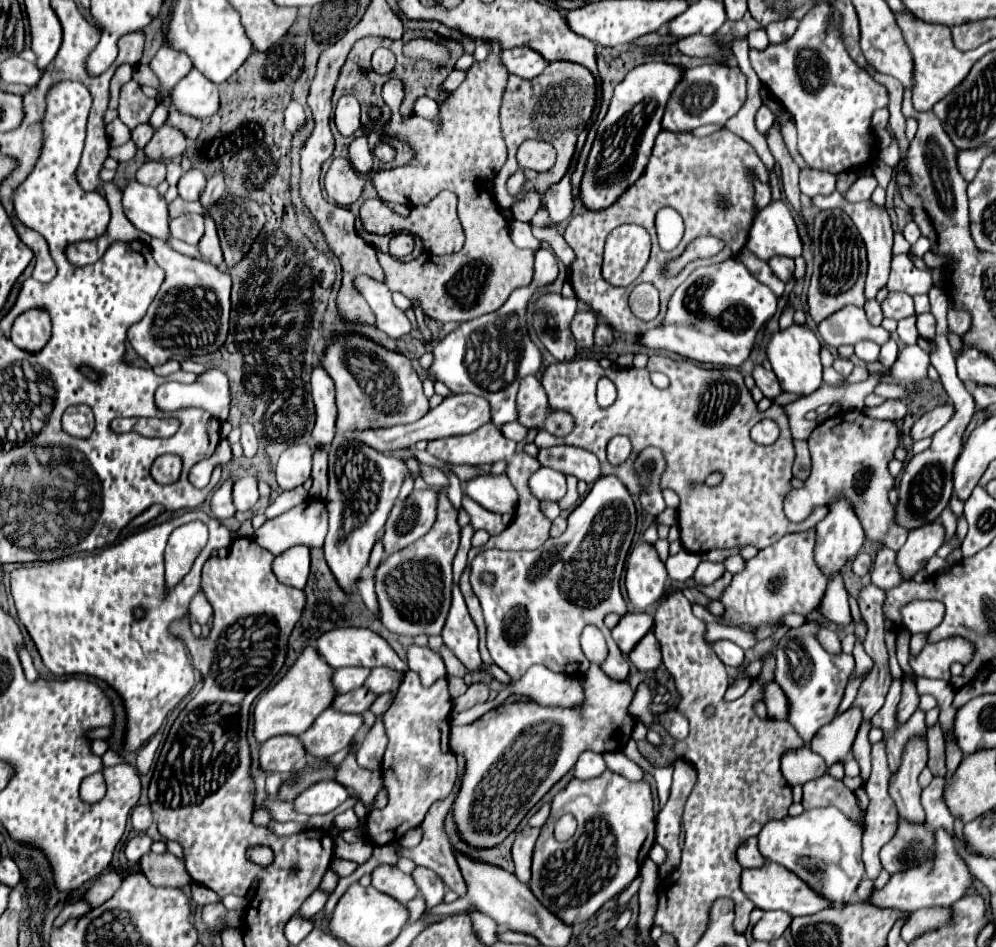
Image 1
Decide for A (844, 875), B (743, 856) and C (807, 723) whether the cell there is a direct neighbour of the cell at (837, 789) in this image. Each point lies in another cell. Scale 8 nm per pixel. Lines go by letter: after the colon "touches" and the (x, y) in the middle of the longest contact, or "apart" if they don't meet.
A: touches (837, 808)
B: apart
C: apart

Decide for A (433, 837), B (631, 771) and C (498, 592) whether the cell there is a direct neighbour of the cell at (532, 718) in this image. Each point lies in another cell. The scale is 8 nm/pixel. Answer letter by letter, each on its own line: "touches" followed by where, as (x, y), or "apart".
A: touches (452, 803)
B: touches (611, 751)
C: touches (609, 676)

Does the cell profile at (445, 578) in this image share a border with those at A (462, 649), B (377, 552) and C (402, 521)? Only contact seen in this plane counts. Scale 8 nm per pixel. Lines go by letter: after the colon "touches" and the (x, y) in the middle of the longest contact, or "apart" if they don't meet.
A: touches (448, 608)
B: touches (379, 564)
C: touches (425, 533)

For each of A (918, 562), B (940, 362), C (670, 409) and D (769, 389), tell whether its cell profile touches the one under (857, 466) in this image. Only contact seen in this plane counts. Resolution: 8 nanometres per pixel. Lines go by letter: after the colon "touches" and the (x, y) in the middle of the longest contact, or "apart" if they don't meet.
A: touches (905, 541)
B: touches (897, 521)
C: touches (783, 510)
D: apart

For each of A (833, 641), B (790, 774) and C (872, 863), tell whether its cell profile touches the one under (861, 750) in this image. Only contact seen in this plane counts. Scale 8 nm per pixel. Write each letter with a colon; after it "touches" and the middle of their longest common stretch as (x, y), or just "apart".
A: apart
B: apart
C: touches (870, 762)

